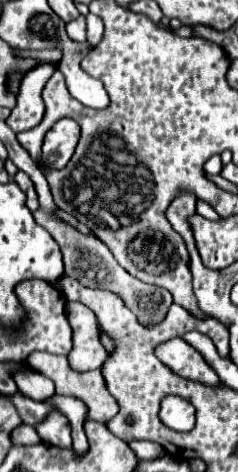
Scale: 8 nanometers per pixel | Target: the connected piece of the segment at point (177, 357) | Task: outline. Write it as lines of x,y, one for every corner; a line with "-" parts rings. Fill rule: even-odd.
172,338
160,344
160,348
156,350
156,356
160,356
160,360
168,364
168,368
172,368
176,374
184,378
200,380
208,386
216,386
220,382
216,372
204,362
200,352
188,342
184,342
182,338

